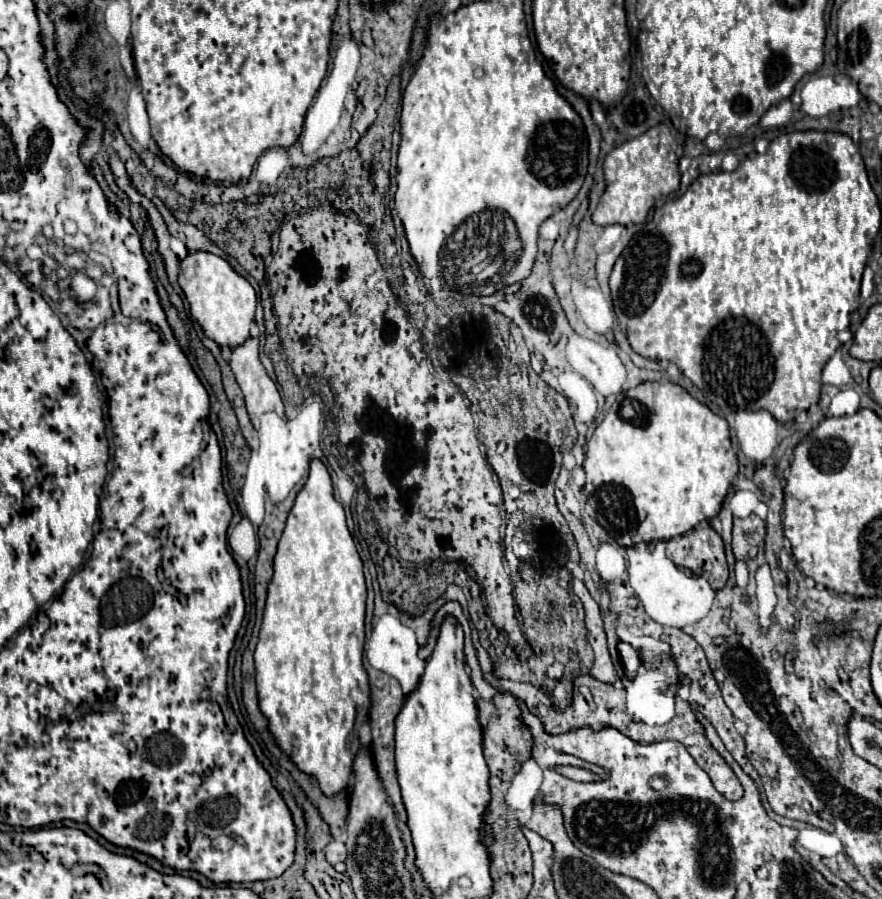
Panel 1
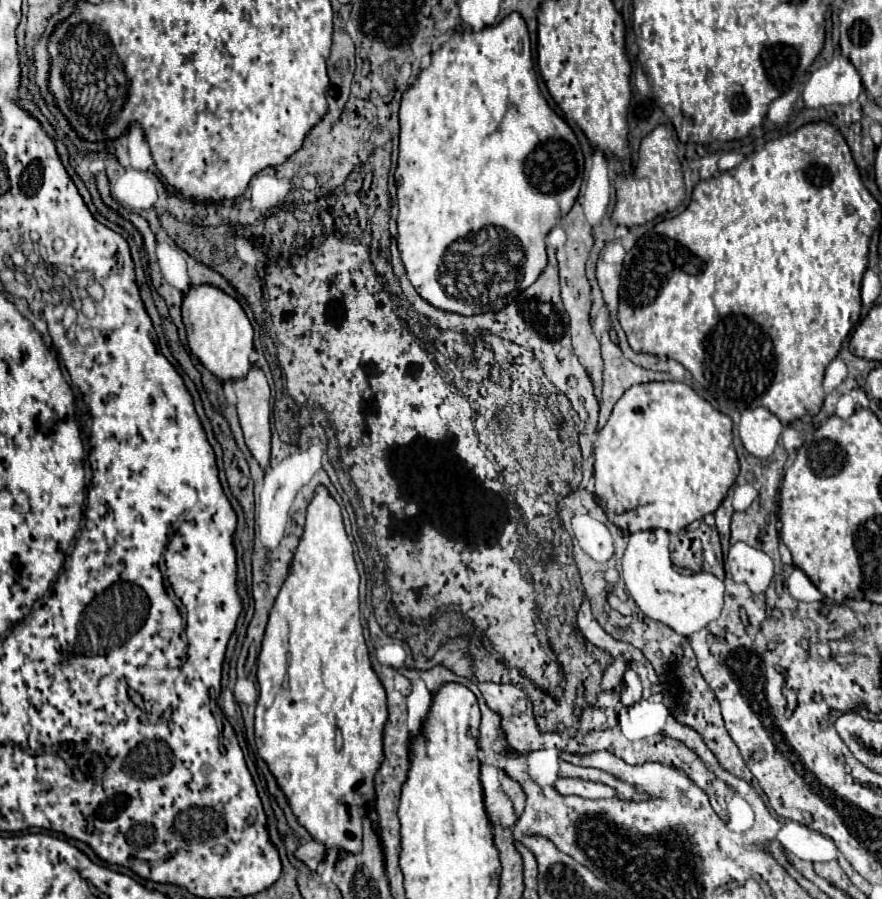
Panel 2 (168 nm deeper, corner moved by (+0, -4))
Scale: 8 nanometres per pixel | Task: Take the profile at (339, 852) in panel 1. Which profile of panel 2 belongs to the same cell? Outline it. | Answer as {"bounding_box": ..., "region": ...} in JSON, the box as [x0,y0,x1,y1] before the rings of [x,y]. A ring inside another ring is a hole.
{"bounding_box":[296,841,326,871],"region":[[[316,841],[302,843],[300,849],[296,851],[296,857],[302,859],[308,865],[308,869],[312,869],[312,871],[318,867],[318,863],[324,859],[324,855],[326,855],[326,847]]]}

